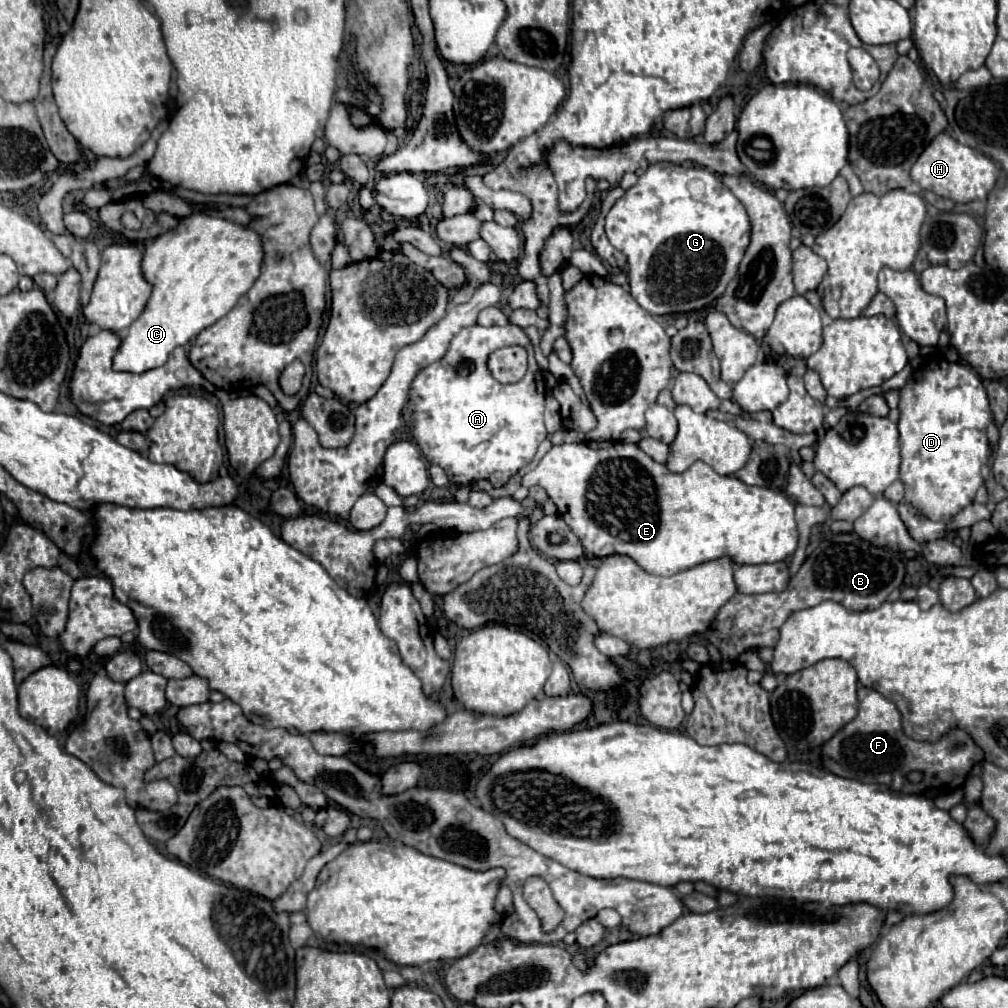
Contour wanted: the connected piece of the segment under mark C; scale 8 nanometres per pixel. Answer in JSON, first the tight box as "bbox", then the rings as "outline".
{"bbox":[114,213,262,373],"outline":[[[192,213],[188,217],[182,217],[174,229],[156,237],[144,251],[142,269],[146,279],[154,283],[154,291],[150,303],[146,305],[146,311],[128,327],[124,343],[118,349],[118,355],[114,357],[114,369],[142,373],[166,363],[174,347],[190,343],[198,335],[198,331],[222,319],[240,299],[240,295],[244,295],[254,285],[260,275],[262,257],[262,239],[250,227],[208,213]]]}

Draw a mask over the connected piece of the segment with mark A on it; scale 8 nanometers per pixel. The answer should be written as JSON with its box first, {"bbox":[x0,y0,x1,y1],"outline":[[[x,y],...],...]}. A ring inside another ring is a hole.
{"bbox":[408,325,548,487],"outline":[[[472,325],[462,329],[452,339],[448,353],[430,367],[422,369],[412,387],[410,387],[410,421],[408,427],[412,431],[412,437],[420,445],[422,453],[426,455],[430,465],[438,465],[446,471],[448,479],[456,485],[468,485],[472,481],[488,479],[494,487],[502,487],[512,475],[520,471],[520,467],[528,465],[538,449],[538,445],[548,437],[542,415],[544,415],[544,397],[546,397],[546,383],[544,375],[534,359],[534,349],[518,325],[506,325],[506,327],[482,327]],[[520,345],[528,351],[528,371],[518,383],[498,383],[492,373],[488,371],[488,355],[496,351],[498,347],[510,347]]]}

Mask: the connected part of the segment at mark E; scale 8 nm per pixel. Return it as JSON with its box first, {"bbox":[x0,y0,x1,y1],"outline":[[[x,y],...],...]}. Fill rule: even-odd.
{"bbox":[522,441,798,575],"outline":[[[582,441],[554,445],[538,467],[522,477],[522,485],[538,485],[548,493],[588,553],[594,557],[628,555],[652,575],[674,575],[724,555],[730,555],[736,563],[776,563],[790,557],[798,545],[794,505],[782,493],[750,487],[734,475],[718,475],[704,461],[696,461],[680,475],[670,473],[666,465],[656,463],[638,445],[630,443]]]}

